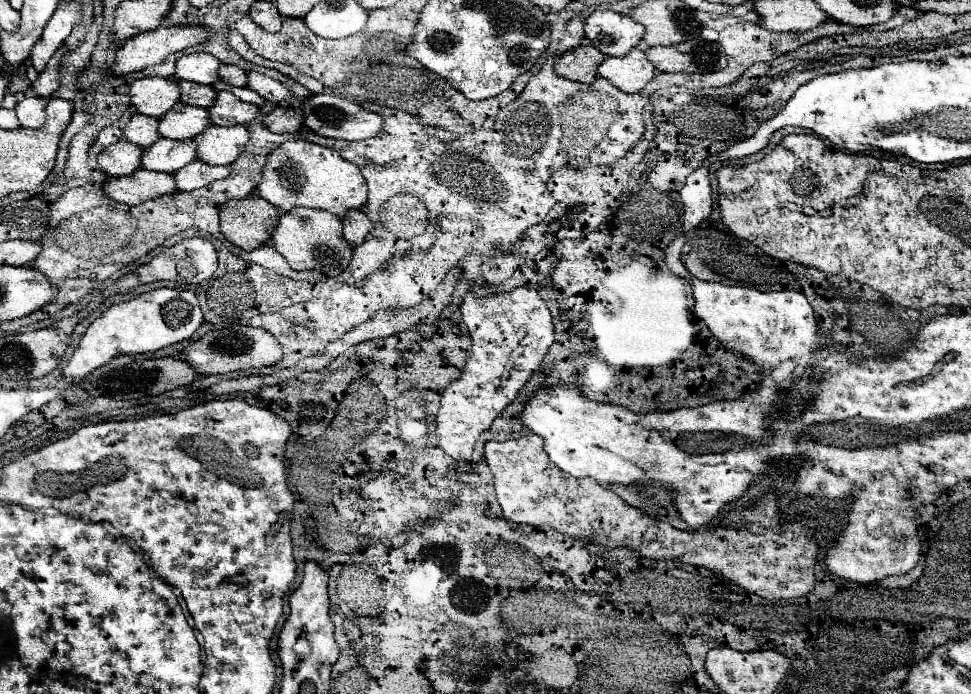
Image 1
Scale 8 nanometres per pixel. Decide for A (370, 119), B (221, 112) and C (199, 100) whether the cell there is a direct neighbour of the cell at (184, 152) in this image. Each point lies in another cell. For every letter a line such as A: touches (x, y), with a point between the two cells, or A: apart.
A: apart
B: apart
C: apart

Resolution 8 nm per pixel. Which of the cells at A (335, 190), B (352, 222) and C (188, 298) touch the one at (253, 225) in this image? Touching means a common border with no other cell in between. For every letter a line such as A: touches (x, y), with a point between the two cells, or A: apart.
A: touches (270, 202)
B: apart
C: apart

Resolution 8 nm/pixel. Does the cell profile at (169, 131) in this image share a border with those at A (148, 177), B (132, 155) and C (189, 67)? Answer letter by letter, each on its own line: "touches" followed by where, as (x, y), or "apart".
A: apart
B: apart
C: apart

